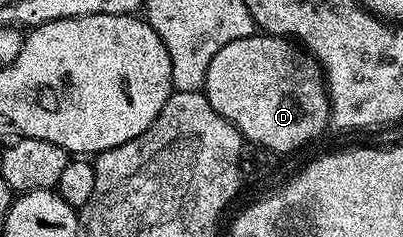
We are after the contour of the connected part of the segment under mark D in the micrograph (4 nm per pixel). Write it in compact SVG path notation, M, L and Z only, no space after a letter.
M256 34L237 38L229 46L221 46L209 62L202 91L209 106L231 123L248 145L268 148L269 151L282 154L315 140L326 128L329 128L331 106L327 99L327 86L323 79L323 69L310 52L304 50L294 39L286 36Z

